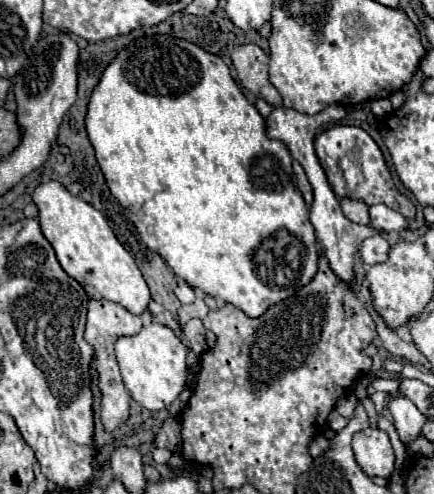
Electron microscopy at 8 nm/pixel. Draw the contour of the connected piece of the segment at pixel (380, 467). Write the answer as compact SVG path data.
M368 427L352 437L354 459L368 477L390 477L394 471L394 453L384 431Z

